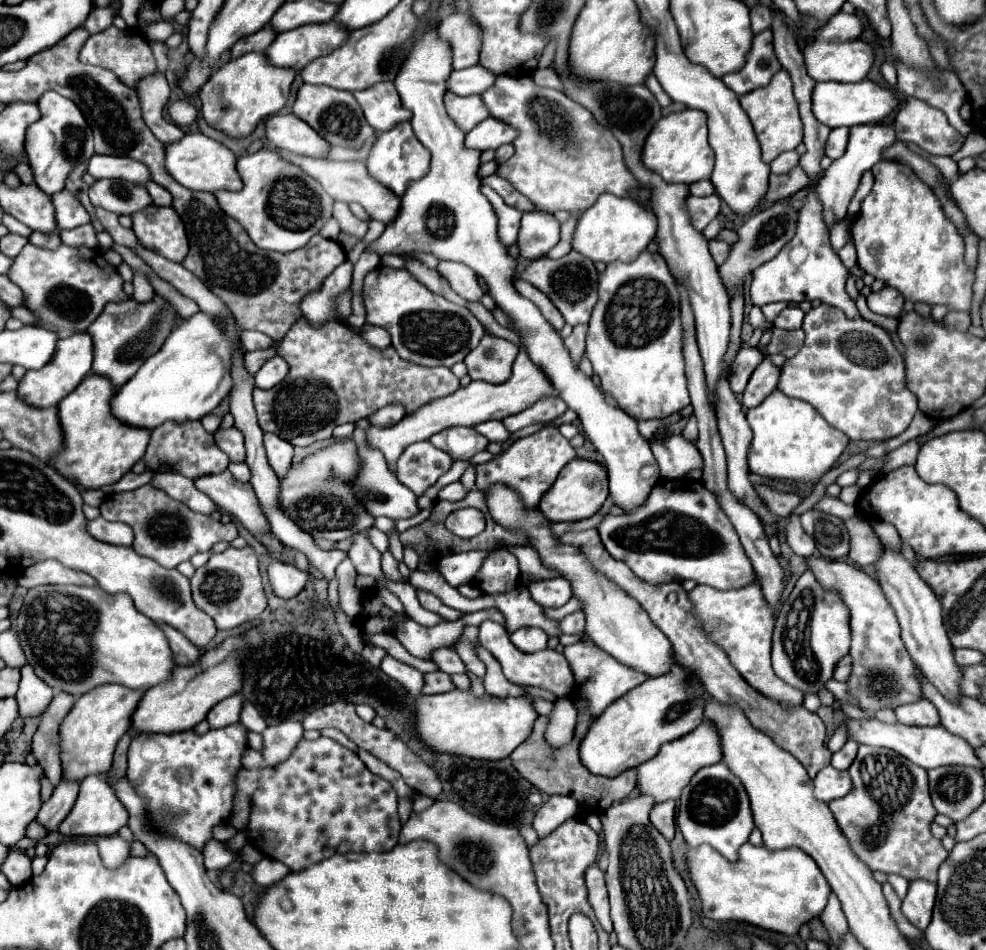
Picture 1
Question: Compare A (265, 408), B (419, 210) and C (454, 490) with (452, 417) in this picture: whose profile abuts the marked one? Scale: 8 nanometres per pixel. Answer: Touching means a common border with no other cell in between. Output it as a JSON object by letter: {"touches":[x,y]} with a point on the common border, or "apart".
{"A":{"touches":[432,401]},"B":{"touches":[535,362]},"C":"apart"}

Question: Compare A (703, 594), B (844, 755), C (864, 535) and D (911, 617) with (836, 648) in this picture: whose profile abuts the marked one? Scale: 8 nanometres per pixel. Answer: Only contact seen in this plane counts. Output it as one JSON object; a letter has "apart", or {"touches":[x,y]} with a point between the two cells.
{"A":{"touches":[773,668]},"B":"apart","C":"apart","D":"apart"}

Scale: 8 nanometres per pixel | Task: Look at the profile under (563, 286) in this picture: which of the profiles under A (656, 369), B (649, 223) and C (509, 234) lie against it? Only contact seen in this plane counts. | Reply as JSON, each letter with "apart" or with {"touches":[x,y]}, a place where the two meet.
{"A":{"touches":[597,298]},"B":{"touches":[583,255]},"C":"apart"}

